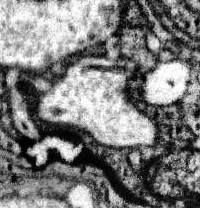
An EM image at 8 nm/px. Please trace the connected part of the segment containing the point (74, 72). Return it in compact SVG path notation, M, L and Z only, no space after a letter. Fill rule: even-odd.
M99 55L79 57L71 61L63 75L53 81L47 93L41 93L35 101L35 115L51 125L73 127L89 133L99 145L113 149L153 147L157 143L157 125L145 113L141 113L127 97L127 83L135 73L135 63L129 59L105 59Z

